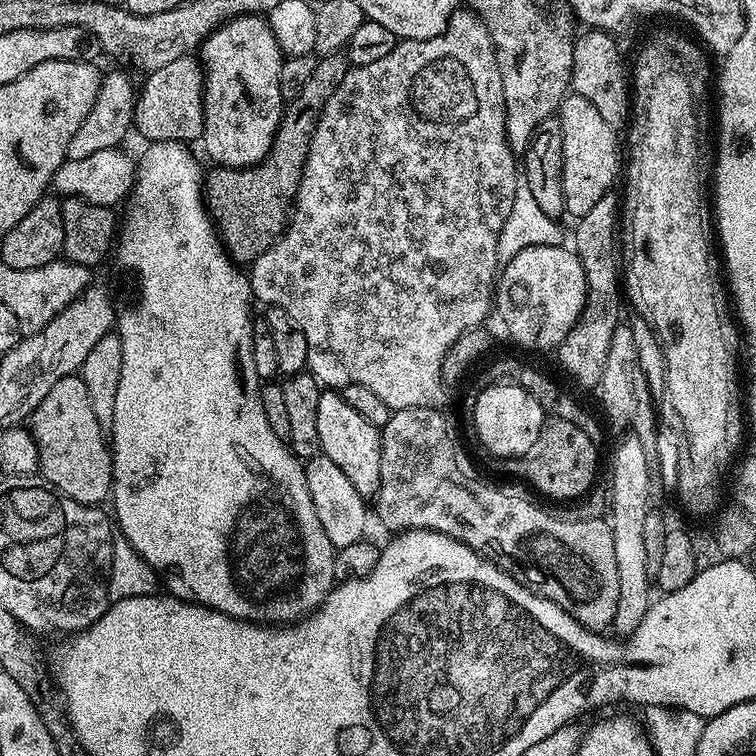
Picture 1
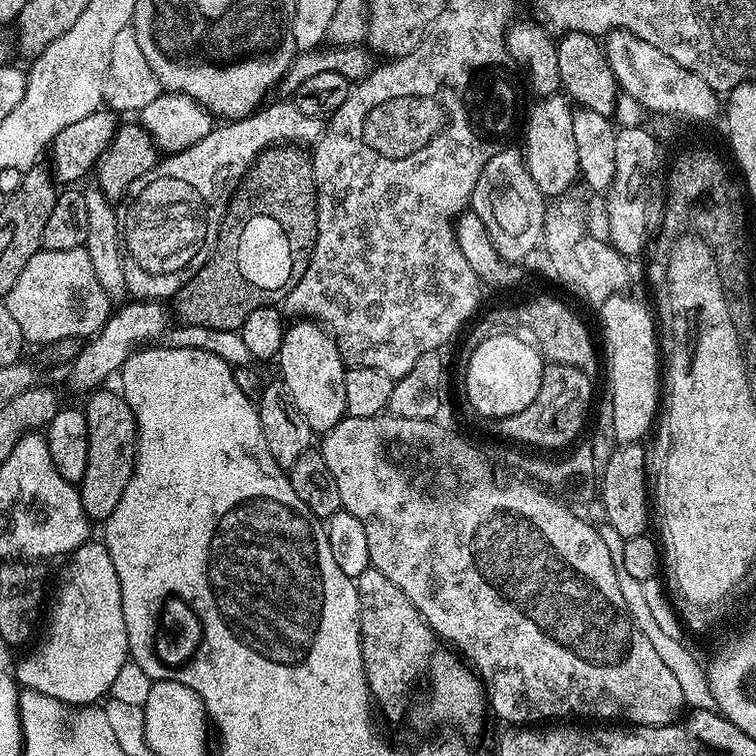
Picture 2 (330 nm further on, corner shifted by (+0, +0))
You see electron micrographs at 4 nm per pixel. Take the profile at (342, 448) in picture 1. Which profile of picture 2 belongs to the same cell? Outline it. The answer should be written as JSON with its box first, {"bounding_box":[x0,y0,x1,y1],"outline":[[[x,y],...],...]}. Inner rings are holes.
{"bounding_box":[278,318,346,433],"outline":[[[304,318],[293,326],[285,327],[278,357],[279,379],[290,390],[294,406],[302,410],[313,433],[329,432],[346,415],[346,365],[338,354],[338,346],[321,325]]]}

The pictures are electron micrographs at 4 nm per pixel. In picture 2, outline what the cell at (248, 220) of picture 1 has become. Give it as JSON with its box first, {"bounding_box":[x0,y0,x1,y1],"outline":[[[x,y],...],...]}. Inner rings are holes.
{"bounding_box":[170,146,317,331],"outline":[[[300,146],[268,148],[261,156],[257,156],[233,191],[212,257],[202,270],[198,270],[198,274],[194,274],[194,278],[190,278],[190,282],[186,282],[186,286],[179,288],[176,295],[171,297],[170,308],[175,319],[181,325],[237,331],[254,310],[279,305],[290,294],[290,290],[298,286],[312,259],[317,230],[316,179],[311,155]]]}

